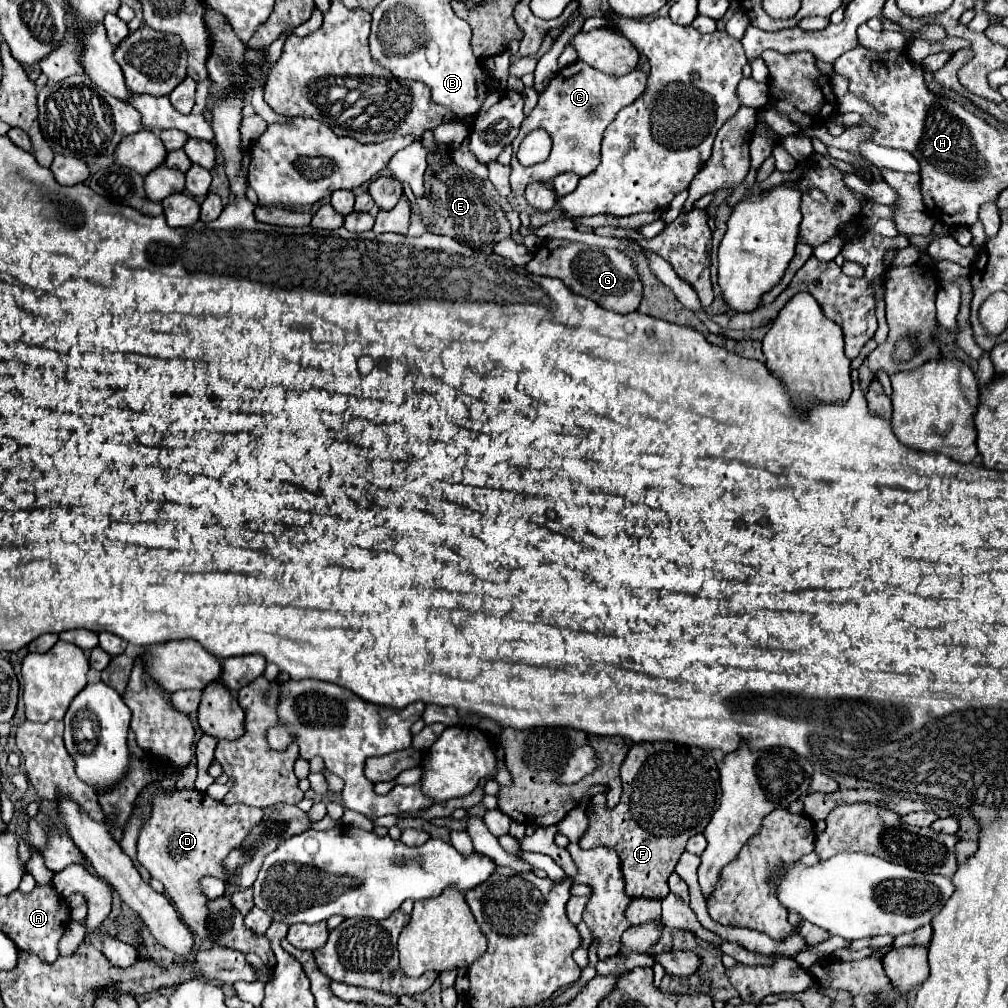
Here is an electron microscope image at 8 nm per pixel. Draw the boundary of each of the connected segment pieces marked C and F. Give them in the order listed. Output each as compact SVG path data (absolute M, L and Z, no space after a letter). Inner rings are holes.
M575 62L567 68L561 68L551 78L547 88L539 94L537 106L523 120L521 132L511 144L515 150L513 160L511 160L513 192L523 194L527 184L531 184L535 180L547 182L561 172L575 172L579 176L591 174L599 166L599 148L601 148L605 128L615 120L615 116L621 108L633 104L645 92L645 84L647 84L647 76L641 70L633 70L627 76L613 78L613 76L607 76L583 62ZM537 128L543 128L551 134L553 150L545 162L535 164L535 166L521 166L521 162L515 156L519 150L519 144L531 130L537 130Z
M643 742L633 744L629 754L621 764L623 794L621 802L609 810L606 806L608 790L595 794L587 802L589 828L579 840L579 846L589 850L595 846L611 846L621 858L621 872L625 878L625 894L631 898L665 898L669 892L667 878L675 870L679 856L685 852L685 844L691 836L701 834L711 820L711 814L719 806L721 788L719 788L719 770L713 760L713 754L701 748L679 746L673 742Z

